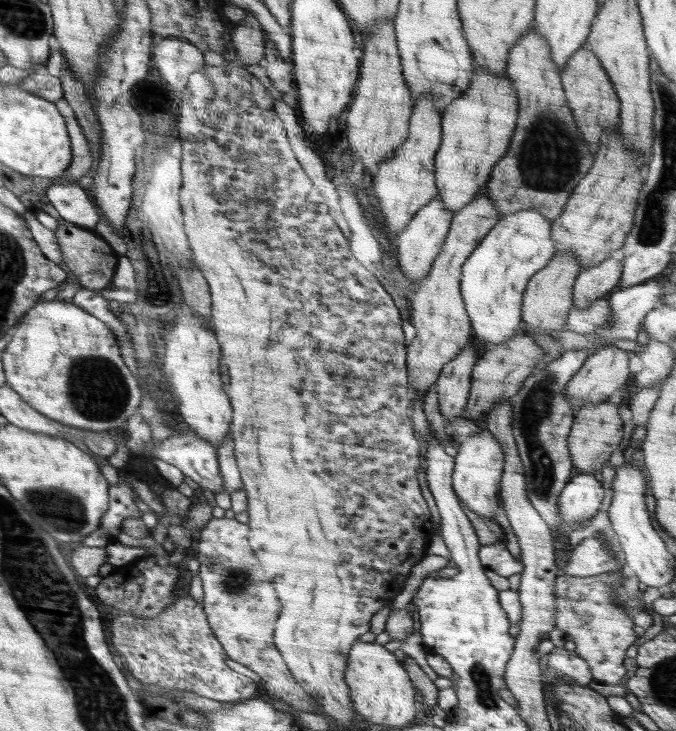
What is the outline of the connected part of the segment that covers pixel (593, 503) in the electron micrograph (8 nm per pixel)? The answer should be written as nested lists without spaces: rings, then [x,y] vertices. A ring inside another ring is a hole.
[[[575,472],[558,498],[558,513],[562,517],[563,526],[568,526],[571,530],[574,527],[580,528],[582,523],[589,524],[591,518],[597,514],[603,497],[604,487],[593,474]]]

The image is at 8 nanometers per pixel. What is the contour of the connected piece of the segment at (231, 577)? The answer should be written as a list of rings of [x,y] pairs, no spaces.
[[[234,518],[210,520],[198,532],[192,548],[200,562],[199,578],[204,588],[203,610],[214,637],[220,642],[228,658],[240,662],[260,676],[271,699],[282,700],[298,711],[323,715],[320,707],[290,674],[288,667],[272,640],[274,622],[280,614],[280,600],[252,554],[250,540],[246,540],[248,525]]]

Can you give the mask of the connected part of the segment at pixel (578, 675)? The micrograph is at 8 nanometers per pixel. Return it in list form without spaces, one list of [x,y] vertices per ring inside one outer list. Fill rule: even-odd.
[[[555,646],[549,654],[547,666],[564,676],[570,676],[576,684],[585,686],[593,680],[588,663],[576,651]]]

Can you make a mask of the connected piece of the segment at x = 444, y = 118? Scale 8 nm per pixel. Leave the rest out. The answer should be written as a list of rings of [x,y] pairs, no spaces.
[[[473,62],[473,70],[474,74],[469,89],[459,98],[452,100],[452,103],[448,104],[444,113],[441,114],[443,140],[434,163],[438,195],[444,207],[453,214],[472,201],[478,195],[480,187],[487,185],[495,164],[506,155],[519,116],[518,96],[507,73],[504,73],[503,76],[495,76],[494,73],[480,67],[476,62]]]

